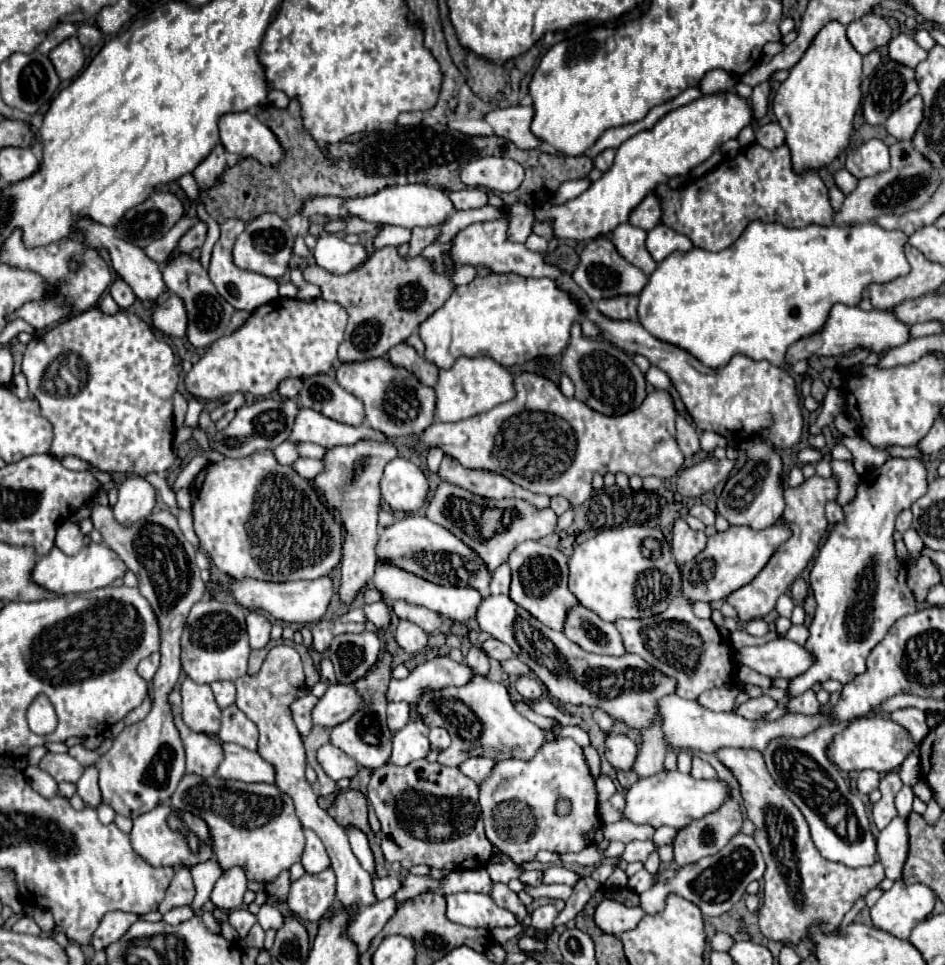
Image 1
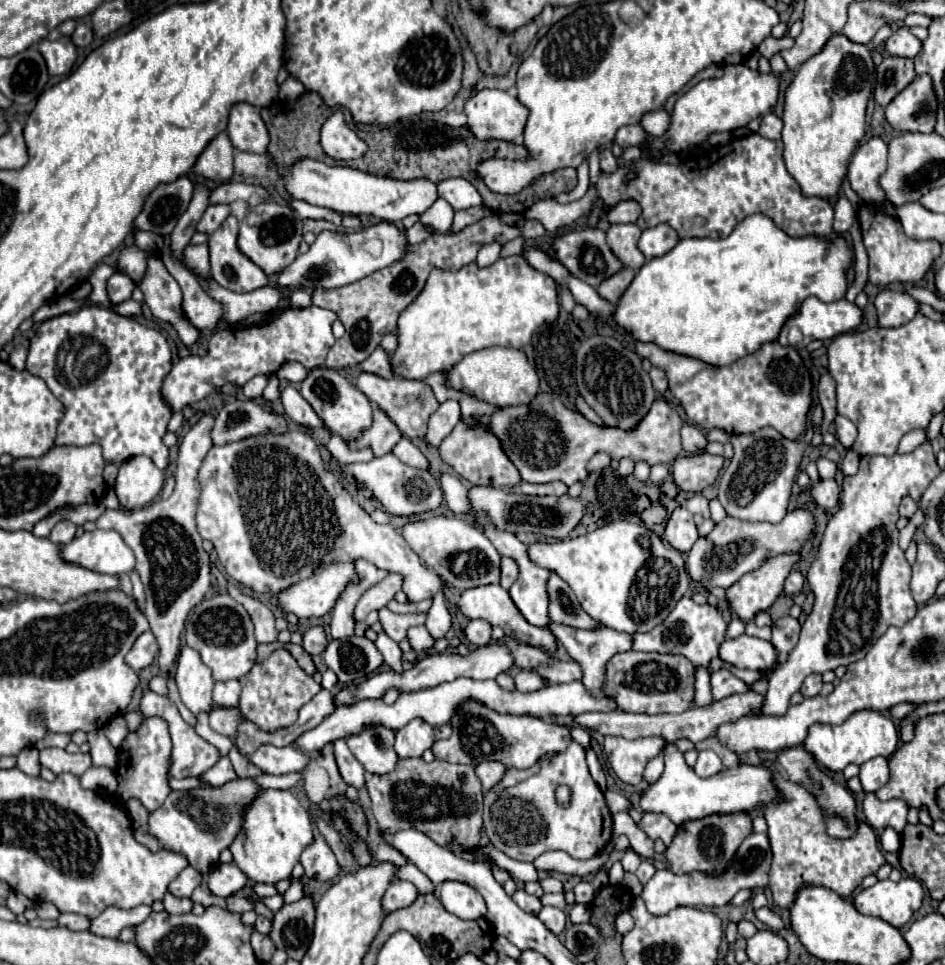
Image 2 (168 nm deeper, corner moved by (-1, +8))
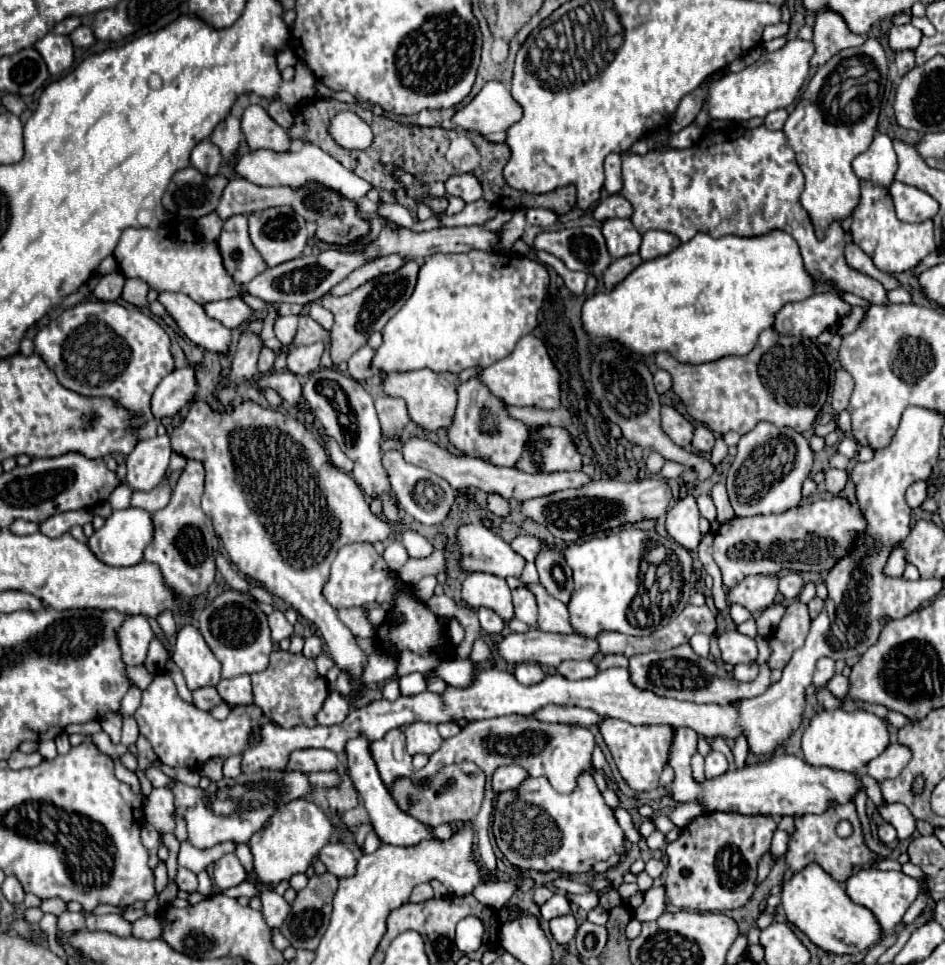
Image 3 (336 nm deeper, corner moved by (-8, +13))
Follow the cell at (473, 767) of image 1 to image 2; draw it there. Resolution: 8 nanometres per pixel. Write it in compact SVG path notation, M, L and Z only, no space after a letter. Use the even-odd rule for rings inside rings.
M478 763L476 765L476 777L480 779L484 791L494 787L504 777L504 763Z

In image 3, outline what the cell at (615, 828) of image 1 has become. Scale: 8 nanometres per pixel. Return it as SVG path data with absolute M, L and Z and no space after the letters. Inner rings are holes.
M689 802L689 804L679 804L669 818L677 824L677 828L685 828L693 818L701 816L703 812L705 810L703 810L701 802Z

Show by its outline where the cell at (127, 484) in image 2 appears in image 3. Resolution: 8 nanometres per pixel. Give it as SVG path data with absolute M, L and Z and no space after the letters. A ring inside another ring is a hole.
M155 436L139 440L133 452L127 456L127 486L131 490L151 490L155 488L169 466L171 446L169 436Z

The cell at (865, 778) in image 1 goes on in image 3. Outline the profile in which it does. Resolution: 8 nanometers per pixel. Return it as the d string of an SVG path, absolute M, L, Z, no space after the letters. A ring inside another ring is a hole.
M891 742L883 754L867 764L867 774L877 782L895 778L911 760L911 750L899 742Z

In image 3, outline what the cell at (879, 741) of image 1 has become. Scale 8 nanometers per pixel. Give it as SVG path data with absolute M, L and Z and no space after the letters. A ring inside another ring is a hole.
M821 710L813 716L801 738L801 750L809 766L829 766L863 774L865 766L877 758L889 746L889 730L883 718L871 712L843 712L843 710Z

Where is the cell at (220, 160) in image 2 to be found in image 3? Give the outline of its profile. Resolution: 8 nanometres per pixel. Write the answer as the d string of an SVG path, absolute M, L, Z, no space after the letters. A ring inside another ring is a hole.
M233 110L227 114L227 118L223 122L217 124L217 128L211 134L211 142L217 144L221 148L221 154L225 160L231 160L237 152L241 140L241 128L239 128L239 114L235 114Z

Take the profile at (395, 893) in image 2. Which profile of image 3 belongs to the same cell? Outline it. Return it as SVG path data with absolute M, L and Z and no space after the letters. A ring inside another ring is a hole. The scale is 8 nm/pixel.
M419 884L413 888L413 894L409 898L409 902L425 902L433 898L433 888L429 884Z

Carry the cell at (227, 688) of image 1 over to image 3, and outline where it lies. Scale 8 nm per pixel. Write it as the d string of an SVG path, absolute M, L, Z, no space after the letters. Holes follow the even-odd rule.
M247 674L231 678L231 680L221 680L217 684L217 692L229 706L253 704L253 690L251 690L251 680Z

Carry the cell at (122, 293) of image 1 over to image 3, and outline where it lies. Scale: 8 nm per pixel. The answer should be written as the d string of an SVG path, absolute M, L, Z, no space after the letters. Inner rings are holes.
M112 272L109 276L103 276L101 280L98 280L93 294L97 300L117 300L121 296L123 282L125 282L123 274Z

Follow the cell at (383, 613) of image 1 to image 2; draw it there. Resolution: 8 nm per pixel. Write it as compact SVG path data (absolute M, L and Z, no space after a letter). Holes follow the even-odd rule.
M382 607L378 611L378 615L380 615L380 623L382 623L384 631L394 641L402 641L412 625L422 625L426 619L426 615L396 615L388 607Z

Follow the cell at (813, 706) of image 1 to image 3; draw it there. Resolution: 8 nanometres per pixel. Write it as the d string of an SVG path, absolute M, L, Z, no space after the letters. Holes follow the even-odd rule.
M819 658L817 666L815 666L813 684L819 688L819 686L827 684L833 674L835 674L835 660L831 660L831 658Z

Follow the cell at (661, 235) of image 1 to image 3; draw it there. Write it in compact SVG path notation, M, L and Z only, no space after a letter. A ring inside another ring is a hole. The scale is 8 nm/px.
M649 230L643 234L643 242L639 248L639 256L643 260L653 260L659 258L663 254L669 254L671 250L675 250L679 246L679 238L671 232L663 232L663 230Z

